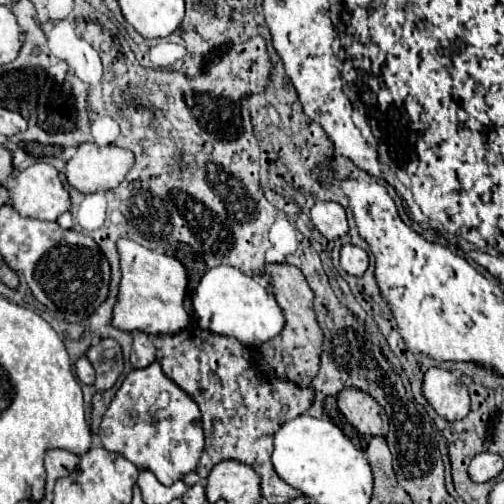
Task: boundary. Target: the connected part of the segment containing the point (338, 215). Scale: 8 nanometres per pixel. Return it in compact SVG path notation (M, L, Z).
M318 201L310 209L310 219L326 239L342 239L348 235L346 209L336 201Z

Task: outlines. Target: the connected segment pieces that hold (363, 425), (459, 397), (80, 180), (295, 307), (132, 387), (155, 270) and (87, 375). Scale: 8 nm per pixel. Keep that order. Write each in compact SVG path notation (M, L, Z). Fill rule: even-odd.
M346 387L338 395L338 409L344 413L362 435L384 435L388 433L388 417L384 407L366 391L358 387Z
M430 367L424 375L422 391L436 413L448 421L464 419L470 413L468 387L448 369Z
M82 143L66 163L66 179L82 193L108 191L118 187L134 165L134 153L118 145L98 147Z
M288 263L266 265L266 271L272 275L272 289L274 289L278 305L284 311L286 327L278 337L274 337L272 341L266 341L264 345L258 347L260 355L258 355L256 363L260 365L260 371L266 377L270 377L270 373L274 373L280 379L290 379L300 387L308 387L312 383L312 379L318 375L322 341L324 341L324 333L316 321L316 313L312 309L314 291L310 289L304 273L294 265L288 265Z
M154 361L144 369L134 369L124 379L100 423L100 441L108 451L120 453L136 467L150 469L160 483L172 485L186 473L194 471L200 461L200 453L204 449L202 413L196 401L168 379L160 363ZM162 391L170 393L168 407L150 411Z
M120 239L118 251L122 263L122 281L120 281L120 295L114 307L112 325L116 325L122 331L138 329L150 335L158 333L172 335L184 331L192 321L192 315L184 307L184 297L188 287L186 267L178 259L146 249L130 239Z
M86 355L76 361L76 376L79 382L90 385L94 383L94 367Z

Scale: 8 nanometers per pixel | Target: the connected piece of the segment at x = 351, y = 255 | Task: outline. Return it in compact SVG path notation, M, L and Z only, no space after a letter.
M348 243L340 251L340 265L346 273L362 277L370 265L370 259L368 259L368 253L364 249Z

